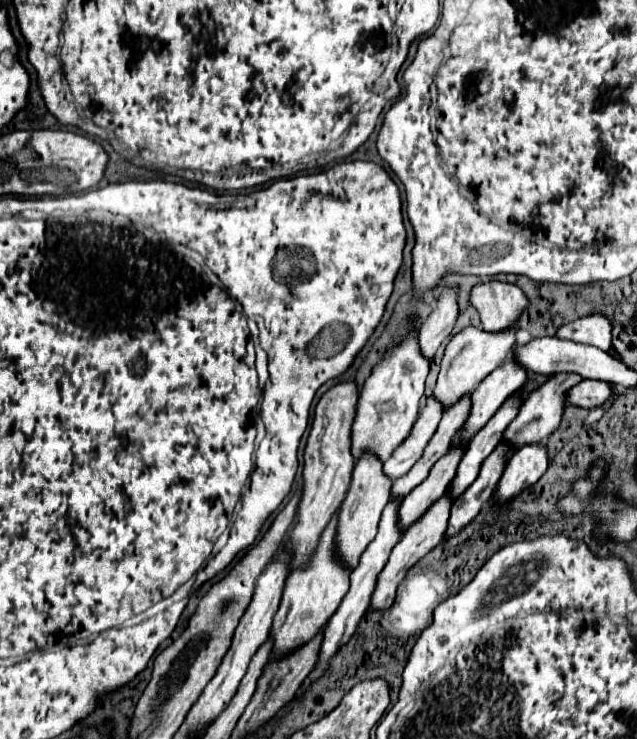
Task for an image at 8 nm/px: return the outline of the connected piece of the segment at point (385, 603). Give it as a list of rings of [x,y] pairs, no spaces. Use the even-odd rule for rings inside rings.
[[[442,495],[428,511],[422,519],[418,519],[400,539],[400,543],[392,549],[392,555],[388,557],[388,563],[384,567],[384,571],[380,571],[378,581],[376,581],[376,591],[372,593],[372,605],[368,607],[368,611],[382,611],[388,609],[392,605],[392,599],[396,597],[396,587],[400,585],[400,579],[404,579],[404,575],[408,573],[408,569],[412,565],[416,565],[422,557],[428,555],[428,551],[432,551],[444,537],[444,529],[448,527],[448,517],[450,517],[450,507],[452,507],[452,499],[448,495]]]

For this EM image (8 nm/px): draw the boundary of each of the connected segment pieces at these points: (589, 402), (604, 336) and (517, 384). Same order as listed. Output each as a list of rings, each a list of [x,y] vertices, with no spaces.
[[[584,379],[576,387],[572,387],[572,391],[568,391],[566,401],[584,409],[594,409],[606,405],[612,397],[614,397],[614,389],[610,383]]]
[[[588,315],[562,325],[556,337],[608,351],[612,347],[612,325],[604,315]]]
[[[508,357],[498,369],[494,369],[470,395],[472,407],[466,423],[452,439],[452,447],[466,445],[486,423],[488,419],[500,409],[500,405],[516,393],[526,379],[526,371],[518,367],[512,357]]]

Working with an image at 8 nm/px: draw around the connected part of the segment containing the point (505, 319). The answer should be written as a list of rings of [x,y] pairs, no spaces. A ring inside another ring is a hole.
[[[490,281],[472,289],[470,303],[480,313],[482,329],[488,333],[500,333],[518,325],[520,315],[528,307],[528,297],[516,285]]]

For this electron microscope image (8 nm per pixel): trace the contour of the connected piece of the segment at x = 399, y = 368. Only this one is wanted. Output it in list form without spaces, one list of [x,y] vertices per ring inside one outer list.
[[[408,333],[408,337],[390,351],[366,379],[364,389],[358,399],[358,409],[352,425],[352,455],[358,461],[364,453],[376,455],[380,461],[386,461],[392,451],[408,437],[416,415],[418,415],[418,401],[424,393],[424,381],[428,375],[430,363],[422,357],[418,339]]]

